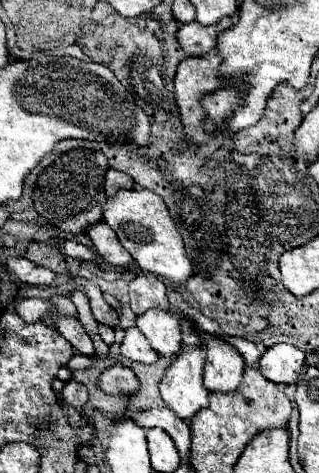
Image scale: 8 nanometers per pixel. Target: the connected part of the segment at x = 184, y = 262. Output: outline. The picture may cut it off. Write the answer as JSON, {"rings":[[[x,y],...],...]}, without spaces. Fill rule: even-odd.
{"rings":[[[144,188],[118,190],[104,202],[102,220],[116,232],[120,244],[144,272],[162,276],[174,282],[174,286],[182,286],[192,276],[192,264],[184,254],[182,236],[178,234],[176,224],[158,194]]]}

